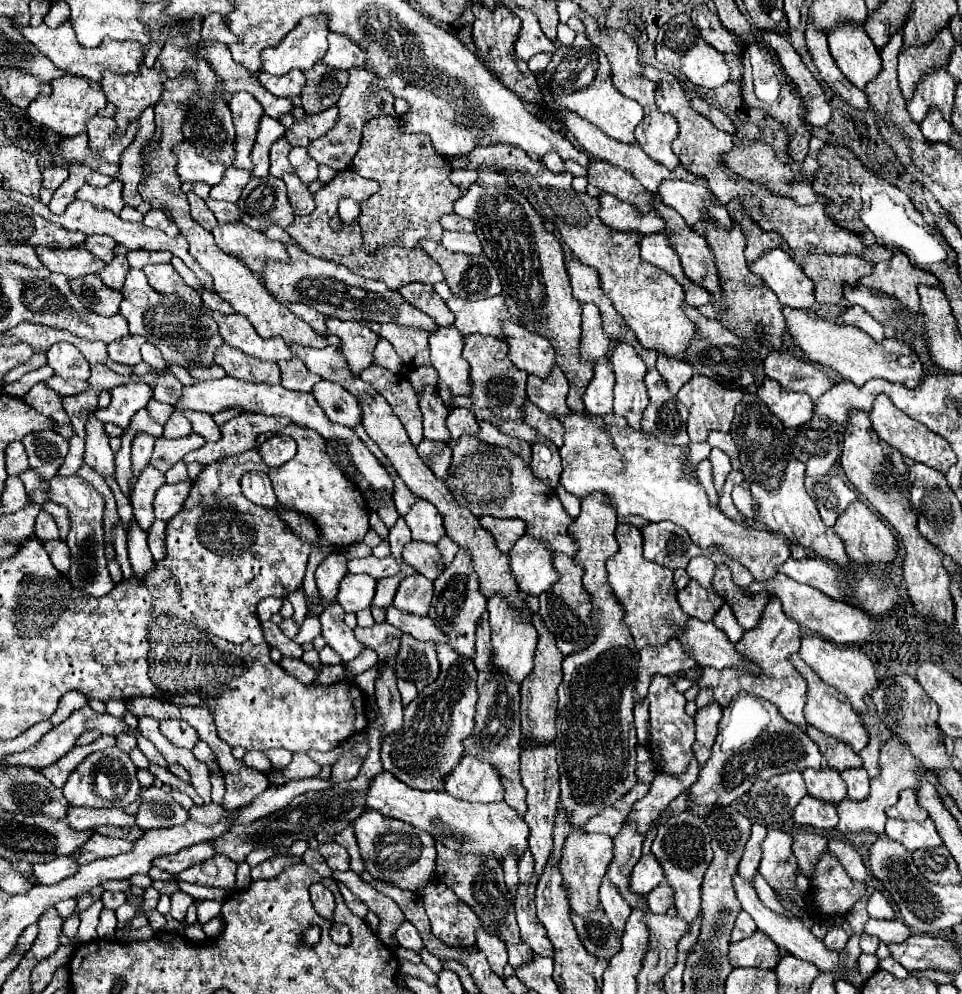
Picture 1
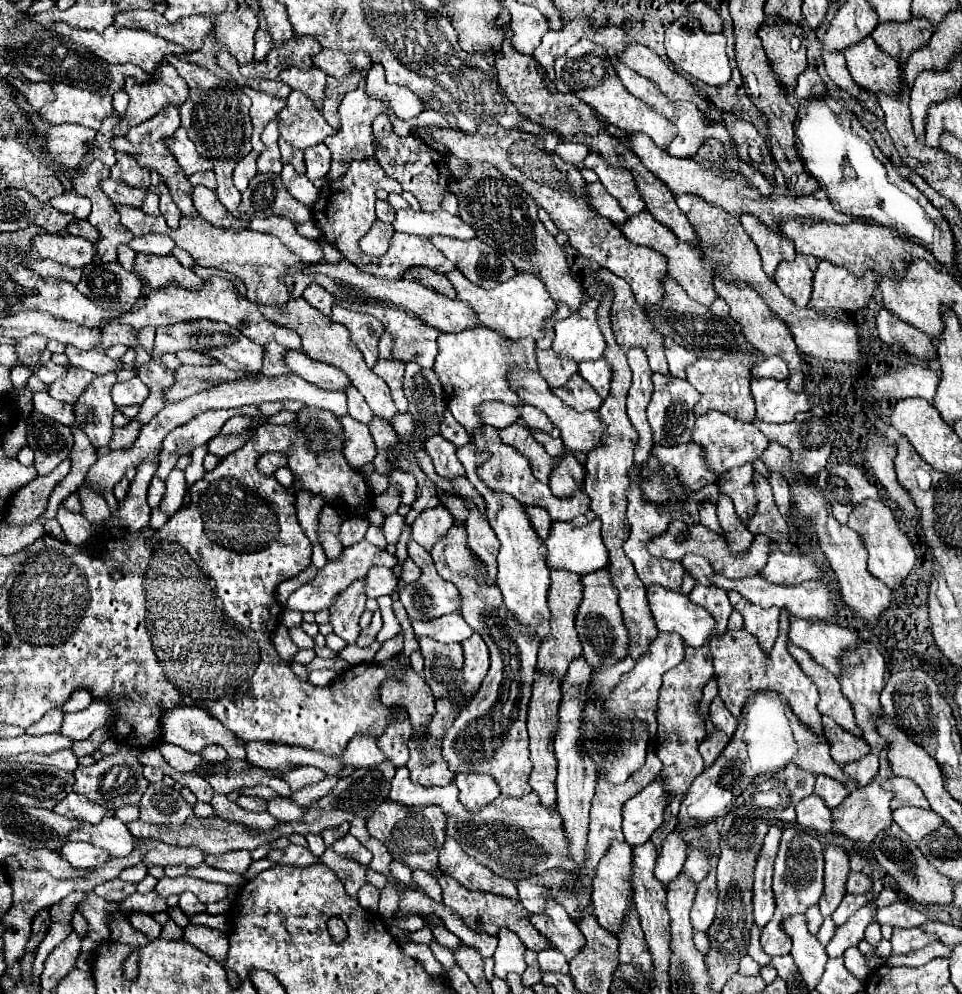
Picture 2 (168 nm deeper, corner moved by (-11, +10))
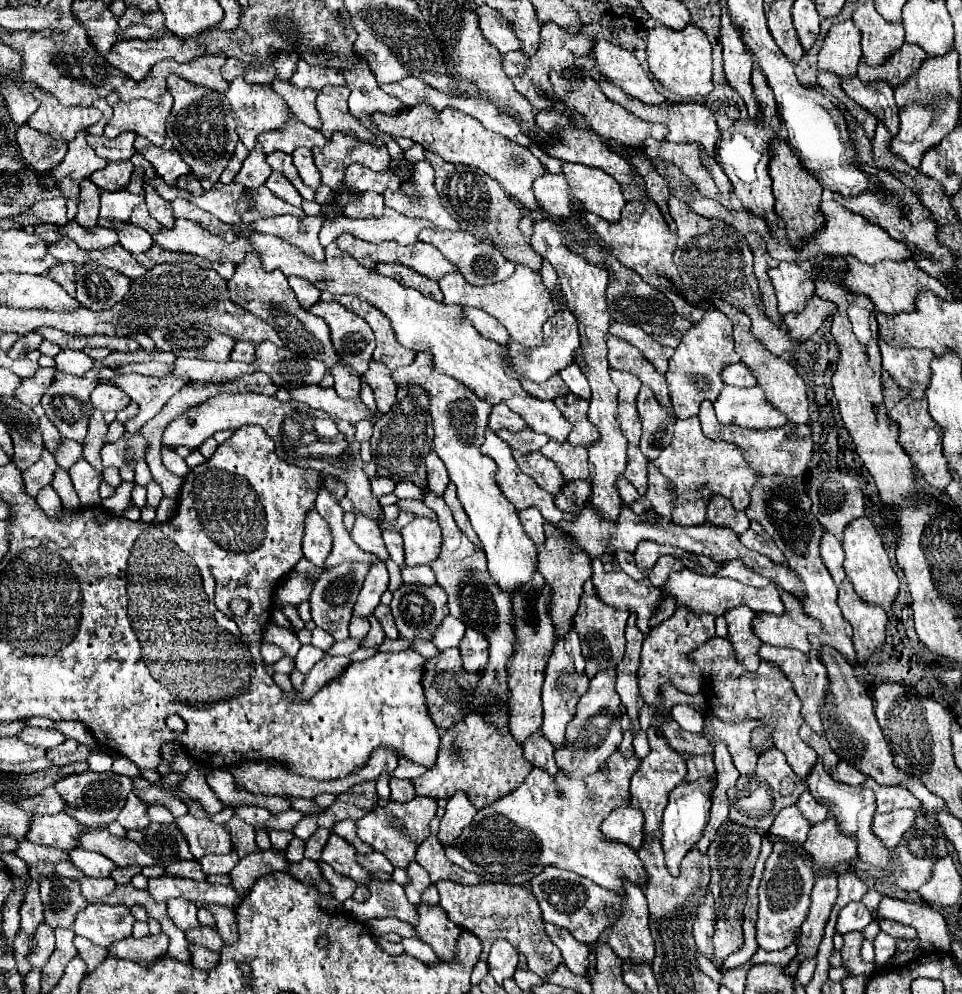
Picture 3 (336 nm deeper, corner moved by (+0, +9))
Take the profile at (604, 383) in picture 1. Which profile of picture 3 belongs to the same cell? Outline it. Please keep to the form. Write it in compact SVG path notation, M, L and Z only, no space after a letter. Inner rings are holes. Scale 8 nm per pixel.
M572 364L572 366L564 368L564 370L560 370L560 376L562 376L562 380L566 382L566 386L570 388L572 394L576 394L576 396L580 396L580 398L584 398L584 400L590 398L588 380L586 380L586 376L582 374L582 370L580 370L578 364Z

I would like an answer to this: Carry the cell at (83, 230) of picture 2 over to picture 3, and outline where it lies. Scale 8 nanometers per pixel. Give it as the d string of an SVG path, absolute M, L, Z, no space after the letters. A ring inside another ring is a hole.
M38 224L34 230L36 230L36 234L38 234L44 242L48 242L48 244L56 242L58 238L62 238L60 228L58 228L58 226L54 226L54 224Z

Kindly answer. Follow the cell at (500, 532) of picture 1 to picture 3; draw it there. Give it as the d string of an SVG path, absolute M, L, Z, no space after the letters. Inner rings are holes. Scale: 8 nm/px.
M526 508L526 510L522 510L518 516L520 516L520 522L524 524L528 536L530 536L538 546L542 546L542 544L544 544L544 524L546 524L546 520L542 518L540 510L538 510L538 508Z

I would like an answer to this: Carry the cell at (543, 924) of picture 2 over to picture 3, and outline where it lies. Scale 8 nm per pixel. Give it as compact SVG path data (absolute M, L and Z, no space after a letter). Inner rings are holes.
M544 924L544 930L546 930L546 936L560 948L566 968L578 976L584 976L588 968L588 946L580 944L570 934L570 930L564 930L552 924Z

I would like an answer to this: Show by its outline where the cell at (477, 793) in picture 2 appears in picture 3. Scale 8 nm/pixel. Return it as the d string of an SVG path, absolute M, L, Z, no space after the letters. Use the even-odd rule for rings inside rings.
M456 790L446 804L446 814L442 816L440 822L440 832L438 838L442 844L452 844L464 826L468 826L472 822L472 818L476 816L476 806L472 804L472 800L468 798L468 794L464 790Z

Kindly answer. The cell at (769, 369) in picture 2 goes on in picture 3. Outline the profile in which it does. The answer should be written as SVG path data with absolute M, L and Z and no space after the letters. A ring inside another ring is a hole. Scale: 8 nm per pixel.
M742 362L732 364L732 366L726 366L722 370L722 378L724 378L726 384L740 386L740 388L746 388L746 386L754 386L756 384L754 372L746 364L742 364Z

